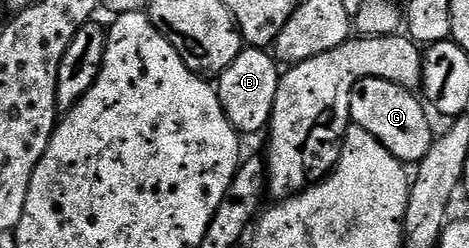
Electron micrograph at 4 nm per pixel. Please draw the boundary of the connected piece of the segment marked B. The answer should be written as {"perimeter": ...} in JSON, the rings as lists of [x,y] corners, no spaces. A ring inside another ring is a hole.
{"perimeter":[[[249,46],[243,47],[242,53],[223,70],[221,76],[217,77],[216,87],[220,98],[220,106],[224,106],[224,114],[228,118],[228,122],[232,122],[232,126],[239,134],[258,132],[261,128],[263,131],[269,125],[272,118],[272,106],[276,102],[279,79],[280,65],[273,55],[265,48],[251,48]]]}

